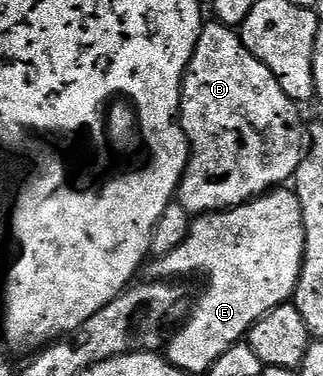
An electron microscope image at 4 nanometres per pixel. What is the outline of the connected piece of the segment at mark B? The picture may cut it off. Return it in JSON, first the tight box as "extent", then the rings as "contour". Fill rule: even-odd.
{"extent":[175,22,306,217],"contour":[[[219,22],[205,23],[180,87],[180,125],[190,151],[184,176],[176,185],[175,203],[197,217],[236,208],[287,185],[295,177],[306,151],[306,124],[304,128],[304,120],[296,108],[299,108],[297,101],[284,93],[282,86],[278,86],[278,78],[274,78],[272,71],[246,50],[233,29]]]}

